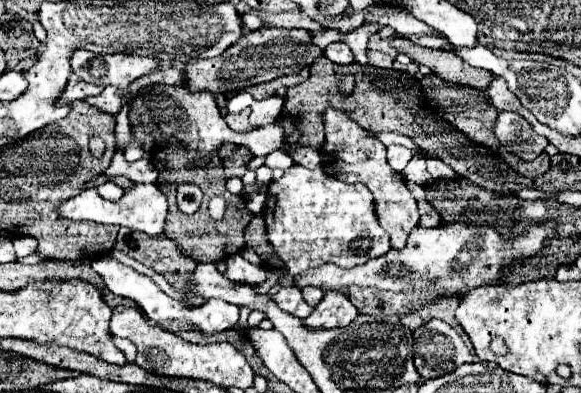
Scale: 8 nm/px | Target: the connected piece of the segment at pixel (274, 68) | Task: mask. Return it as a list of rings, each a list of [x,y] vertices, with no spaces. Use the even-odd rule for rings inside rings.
[[[258,29],[242,37],[232,49],[226,49],[220,57],[212,59],[196,59],[184,65],[184,85],[190,91],[210,91],[210,93],[228,93],[242,91],[250,85],[268,83],[276,77],[300,71],[304,65],[310,67],[318,57],[322,57],[322,49],[312,43],[312,35],[306,29]]]

